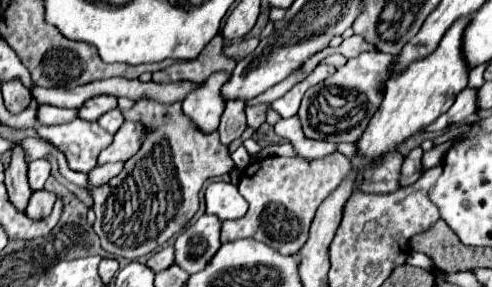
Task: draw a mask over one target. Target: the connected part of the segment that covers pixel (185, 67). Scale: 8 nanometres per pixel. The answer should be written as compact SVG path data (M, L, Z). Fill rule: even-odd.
M212 41L198 55L198 59L192 59L188 63L176 63L176 65L164 69L164 71L156 71L152 79L158 81L158 83L172 83L172 81L182 81L182 79L190 79L190 81L202 83L212 73L232 71L234 65L236 65L234 59L228 59L228 57L222 55L222 43Z

